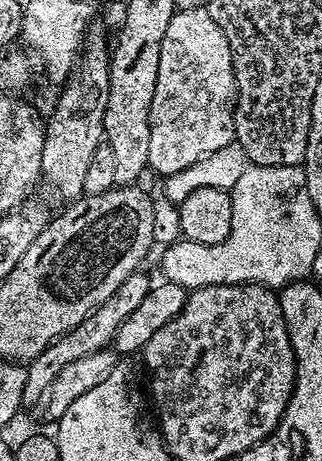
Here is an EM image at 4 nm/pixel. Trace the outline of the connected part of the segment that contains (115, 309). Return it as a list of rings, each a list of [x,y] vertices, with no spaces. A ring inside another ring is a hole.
[[[144,271],[132,273],[118,287],[118,291],[114,291],[114,295],[110,295],[110,299],[106,299],[106,303],[102,303],[91,315],[82,319],[82,323],[78,323],[78,327],[74,327],[74,331],[62,335],[54,343],[50,343],[46,347],[46,351],[42,351],[42,355],[27,362],[24,405],[30,407],[35,401],[37,404],[48,392],[50,383],[54,383],[58,371],[62,371],[62,367],[66,367],[68,363],[74,363],[74,359],[82,359],[91,353],[107,350],[115,338],[118,327],[122,327],[122,323],[134,313],[138,303],[142,303],[142,299],[146,299],[149,288],[150,282]]]

